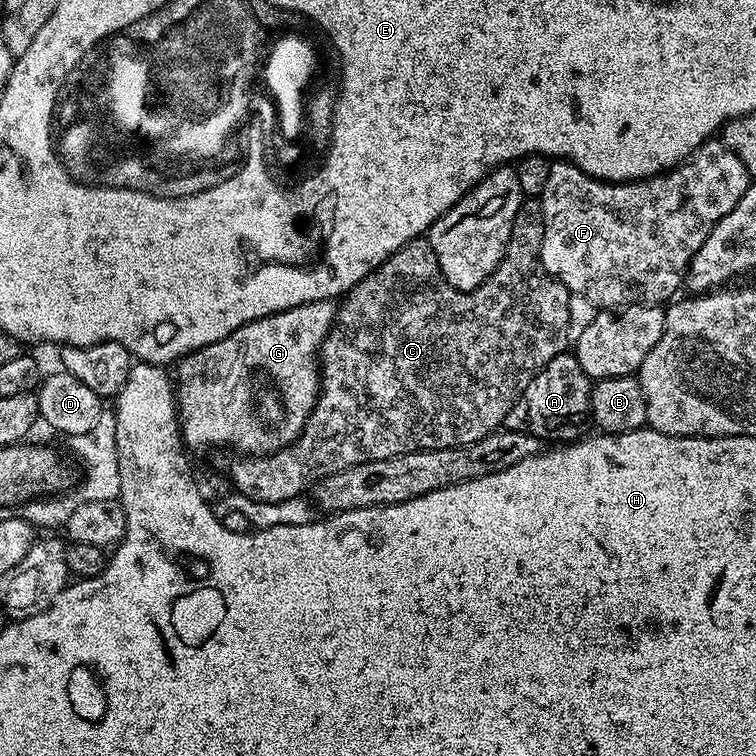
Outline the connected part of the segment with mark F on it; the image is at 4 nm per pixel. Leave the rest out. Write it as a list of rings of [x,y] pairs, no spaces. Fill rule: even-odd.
[[[716,138],[709,140],[707,144],[700,145],[687,160],[677,164],[675,168],[661,172],[659,176],[649,176],[646,180],[627,182],[599,180],[583,172],[577,164],[573,164],[570,160],[553,159],[550,163],[550,174],[546,177],[546,190],[542,190],[542,194],[538,198],[544,215],[544,237],[540,247],[540,261],[544,269],[554,279],[560,281],[569,293],[584,296],[591,304],[597,305],[601,309],[619,310],[630,304],[663,305],[677,295],[676,291],[681,291],[684,274],[688,271],[688,264],[694,258],[694,254],[698,254],[698,250],[702,246],[702,242],[706,242],[710,230],[714,230],[714,226],[718,226],[718,222],[722,218],[726,218],[726,214],[730,214],[730,210],[734,210],[734,206],[738,206],[742,194],[746,194],[749,183],[748,171],[746,166],[742,166],[738,154],[734,154]]]

